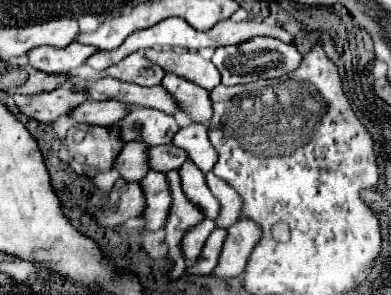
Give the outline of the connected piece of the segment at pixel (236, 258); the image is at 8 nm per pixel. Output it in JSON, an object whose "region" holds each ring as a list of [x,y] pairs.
{"region":[[[239,218],[227,232],[229,234],[223,244],[219,264],[213,270],[213,274],[219,278],[239,276],[245,270],[253,248],[261,240],[261,228],[251,218]]]}

